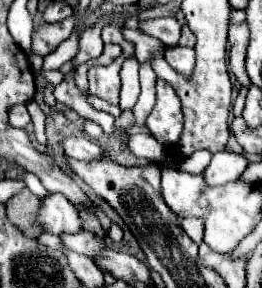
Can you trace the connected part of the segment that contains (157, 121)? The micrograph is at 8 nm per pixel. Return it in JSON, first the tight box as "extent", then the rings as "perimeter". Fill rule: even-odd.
{"extent":[146,79,184,147],"perimeter":[[[156,79],[156,105],[146,120],[146,126],[164,147],[178,143],[184,127],[184,115],[178,95],[164,79]]]}

